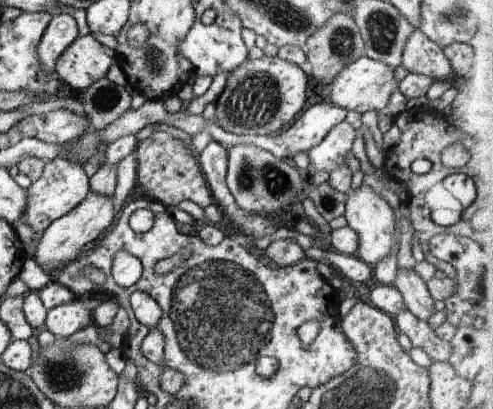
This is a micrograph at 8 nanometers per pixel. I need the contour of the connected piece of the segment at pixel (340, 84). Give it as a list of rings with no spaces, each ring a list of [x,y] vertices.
[[[362,56],[344,67],[336,79],[321,93],[321,98],[330,101],[346,111],[366,112],[384,112],[388,105],[390,96],[399,89],[399,83],[394,76],[395,70],[380,61],[374,61],[370,57]]]

